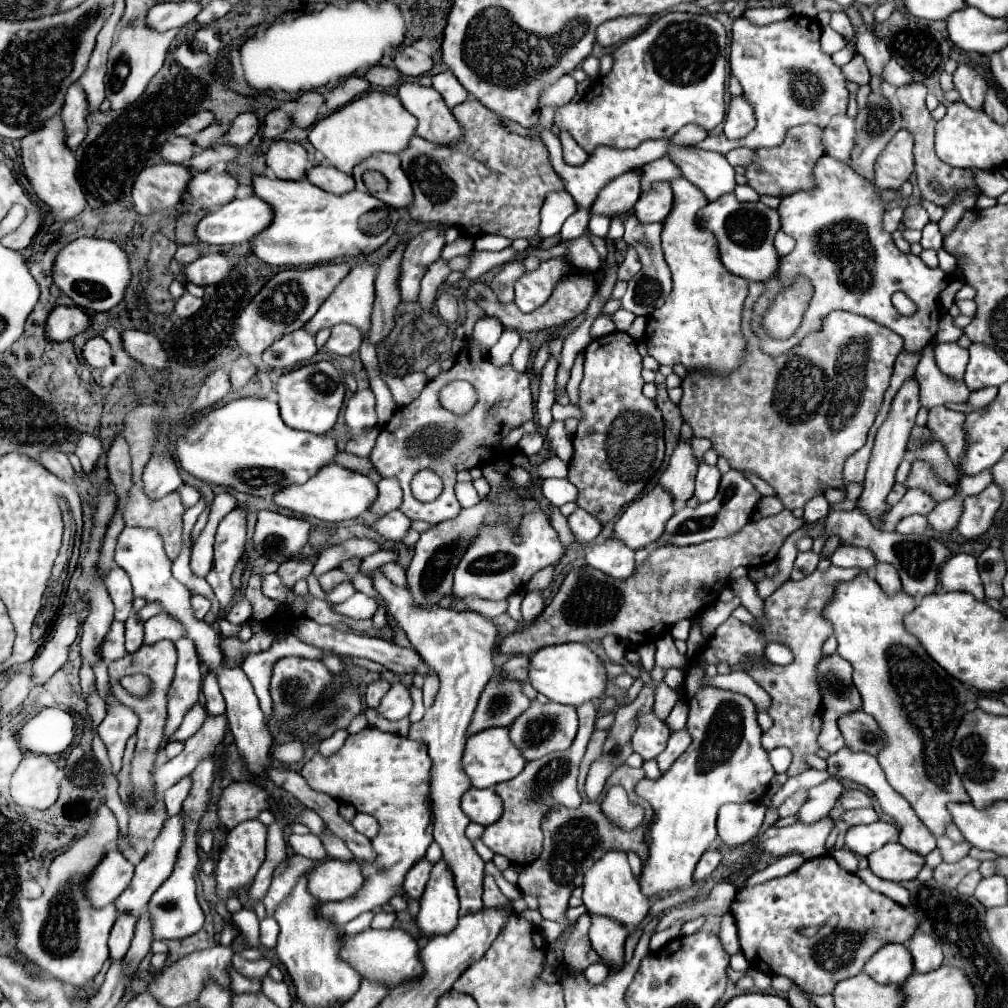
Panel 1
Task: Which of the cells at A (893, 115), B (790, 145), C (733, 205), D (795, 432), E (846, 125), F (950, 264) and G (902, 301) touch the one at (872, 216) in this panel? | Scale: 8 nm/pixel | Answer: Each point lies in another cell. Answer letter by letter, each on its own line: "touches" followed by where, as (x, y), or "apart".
A: touches (857, 174)
B: touches (813, 179)
C: touches (776, 270)
D: touches (815, 330)
E: touches (836, 158)
F: touches (944, 271)
G: touches (907, 297)

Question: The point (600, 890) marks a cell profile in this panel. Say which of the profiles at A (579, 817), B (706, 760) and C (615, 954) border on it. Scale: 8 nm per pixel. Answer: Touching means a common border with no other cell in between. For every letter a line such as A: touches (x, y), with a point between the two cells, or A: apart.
A: touches (599, 859)
B: touches (643, 890)
C: touches (612, 919)

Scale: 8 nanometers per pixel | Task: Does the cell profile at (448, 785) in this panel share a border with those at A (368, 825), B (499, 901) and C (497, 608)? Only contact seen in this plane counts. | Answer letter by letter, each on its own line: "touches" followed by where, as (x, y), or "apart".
A: apart
B: touches (482, 891)
C: touches (478, 612)

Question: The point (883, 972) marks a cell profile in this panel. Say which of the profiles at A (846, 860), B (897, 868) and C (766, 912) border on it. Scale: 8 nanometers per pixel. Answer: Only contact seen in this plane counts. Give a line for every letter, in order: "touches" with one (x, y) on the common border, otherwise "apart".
A: apart
B: apart
C: touches (879, 949)

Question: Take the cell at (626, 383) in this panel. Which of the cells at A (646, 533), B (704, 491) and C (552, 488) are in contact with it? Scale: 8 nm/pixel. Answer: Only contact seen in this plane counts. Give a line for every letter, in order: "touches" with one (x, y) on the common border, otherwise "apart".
A: touches (629, 504)
B: apart
C: touches (575, 487)

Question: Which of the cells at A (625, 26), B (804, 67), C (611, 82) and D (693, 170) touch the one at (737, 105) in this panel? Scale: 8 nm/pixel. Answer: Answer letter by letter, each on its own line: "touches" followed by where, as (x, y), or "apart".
A: apart
B: touches (754, 121)
C: touches (724, 115)
D: apart

